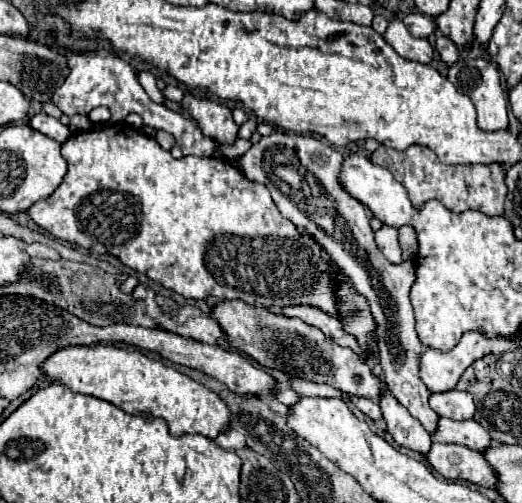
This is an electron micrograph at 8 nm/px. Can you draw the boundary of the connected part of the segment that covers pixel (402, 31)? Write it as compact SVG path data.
M392 19L382 37L386 39L386 43L390 43L390 47L394 47L398 55L402 55L402 59L410 59L410 61L426 63L426 65L432 61L434 49L428 43L428 39L412 37L406 25L402 23L402 19Z

